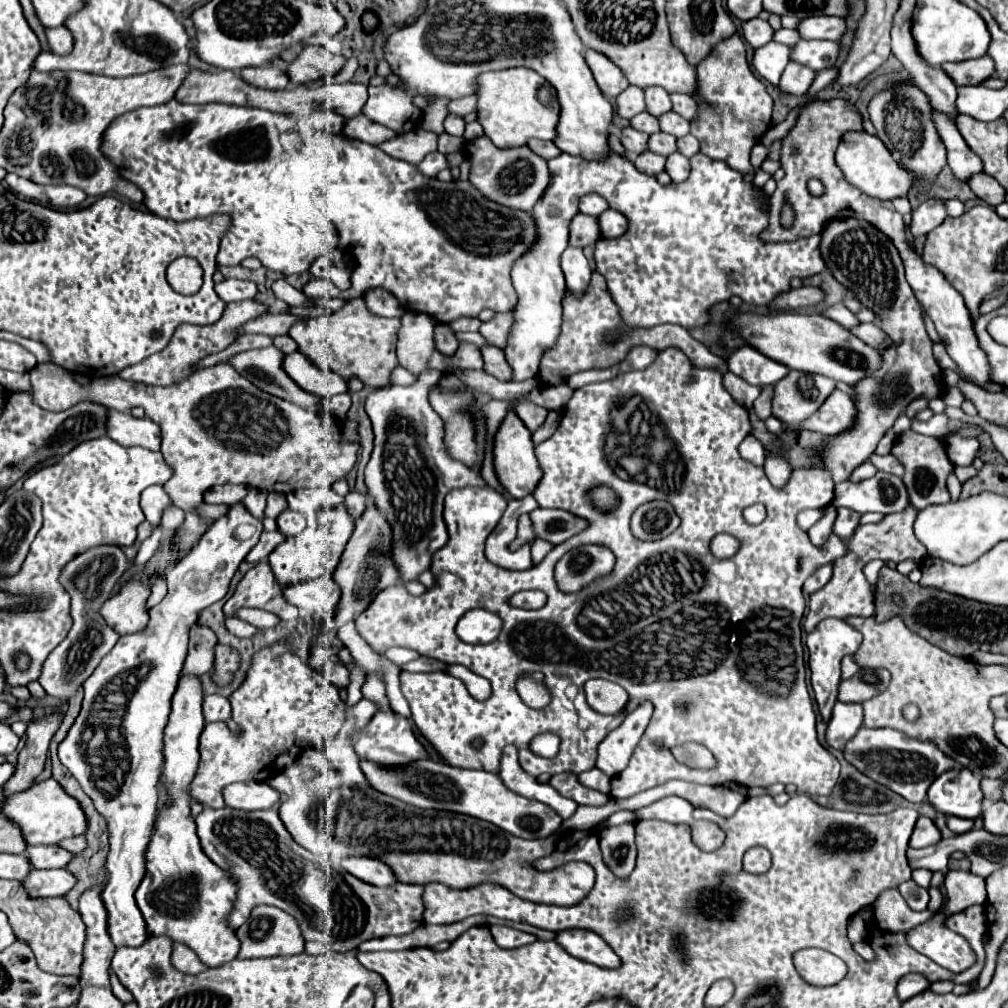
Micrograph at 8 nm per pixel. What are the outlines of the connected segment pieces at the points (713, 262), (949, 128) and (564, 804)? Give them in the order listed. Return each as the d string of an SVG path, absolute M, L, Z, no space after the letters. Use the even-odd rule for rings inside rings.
M610 152L604 160L584 160L580 156L560 154L548 160L548 168L550 184L530 212L536 226L534 246L512 266L512 284L518 294L518 304L514 310L516 322L510 330L508 346L504 348L506 360L512 368L512 380L534 378L542 352L556 342L562 324L562 298L566 289L560 259L568 246L569 224L578 213L578 200L584 194L602 194L610 208L620 210L628 218L626 234L612 240L600 240L594 250L596 270L606 278L608 292L622 314L620 328L606 332L606 344L616 342L624 332L634 328L654 328L658 324L702 328L710 322L710 308L720 302L728 302L732 296L740 296L742 302L752 306L768 306L778 294L790 290L792 278L808 278L826 270L826 262L822 262L820 254L820 234L798 238L794 242L764 242L760 234L770 224L770 212L764 208L764 202L768 204L770 196L766 196L754 182L746 182L744 174L738 174L738 170L730 170L726 162L712 160L700 152L690 158L688 180L680 184L670 182L666 186L654 176L642 174L630 158L614 152Z
M932 110L932 118L938 130L938 136L942 138L946 150L948 150L948 166L954 172L956 178L966 180L968 176L982 172L980 158L968 148L964 138L960 136L956 124L948 114L942 114L940 110Z
M506 746L502 754L502 766L500 766L500 780L504 786L524 798L538 800L542 804L548 804L554 808L562 820L568 820L576 812L576 802L560 796L550 784L540 784L536 778L528 776L520 764L518 764L518 752L514 746Z

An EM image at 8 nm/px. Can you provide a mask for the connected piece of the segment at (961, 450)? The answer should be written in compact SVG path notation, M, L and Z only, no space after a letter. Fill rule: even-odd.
M952 436L946 440L946 452L954 466L970 466L978 454L978 440Z

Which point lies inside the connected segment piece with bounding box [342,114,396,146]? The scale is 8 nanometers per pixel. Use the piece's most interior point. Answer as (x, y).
(360, 128)

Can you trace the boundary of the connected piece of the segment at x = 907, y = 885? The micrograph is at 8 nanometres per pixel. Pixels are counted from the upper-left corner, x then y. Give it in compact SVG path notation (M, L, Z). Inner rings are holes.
M908 880L908 882L904 882L902 886L898 886L898 890L900 890L900 894L904 896L904 900L908 902L908 906L910 906L912 910L926 910L928 900L930 900L926 888L918 886L914 880Z

